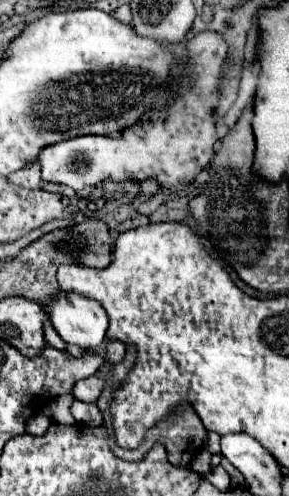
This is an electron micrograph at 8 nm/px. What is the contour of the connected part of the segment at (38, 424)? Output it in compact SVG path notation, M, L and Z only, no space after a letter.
M43 414L30 418L26 423L26 433L34 436L42 436L48 430L51 421Z

